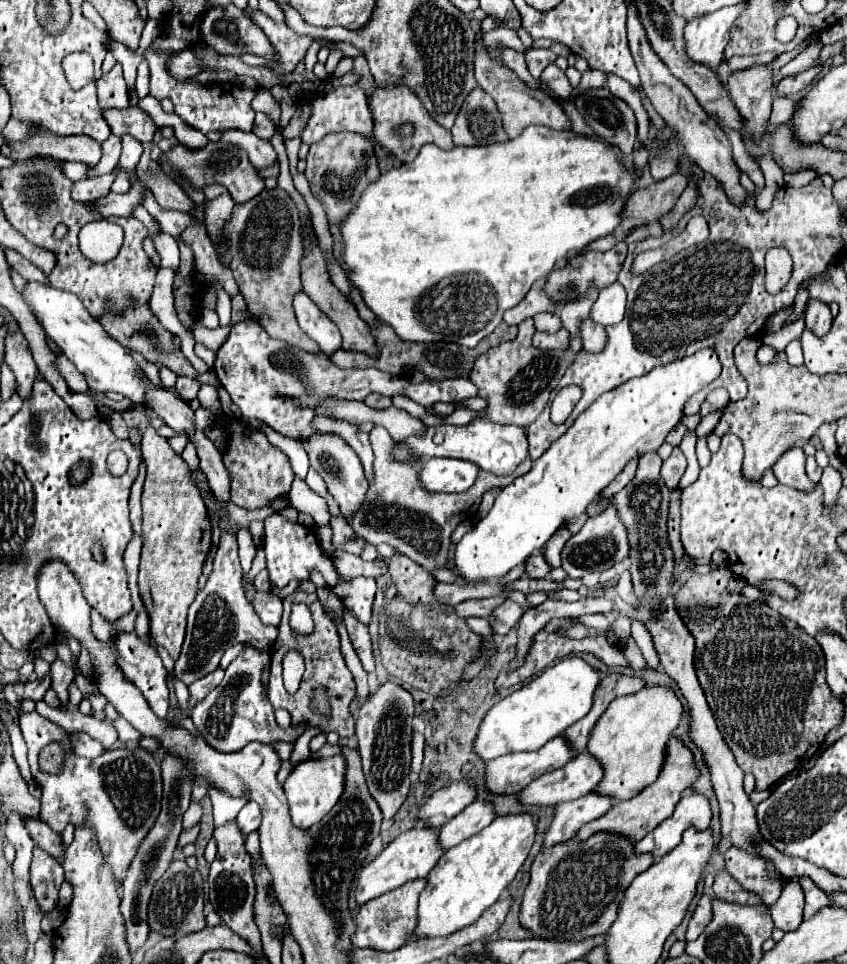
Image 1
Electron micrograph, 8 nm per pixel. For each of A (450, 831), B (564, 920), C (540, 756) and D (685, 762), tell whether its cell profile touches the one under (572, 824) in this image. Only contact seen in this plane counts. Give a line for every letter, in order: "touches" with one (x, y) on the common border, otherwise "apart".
A: apart
B: touches (559, 844)
C: apart
D: touches (594, 819)

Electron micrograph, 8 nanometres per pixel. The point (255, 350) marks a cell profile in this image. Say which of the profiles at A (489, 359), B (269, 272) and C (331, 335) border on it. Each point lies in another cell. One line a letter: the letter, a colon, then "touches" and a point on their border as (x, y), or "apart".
A: touches (475, 385)
B: touches (283, 339)
C: touches (325, 354)

